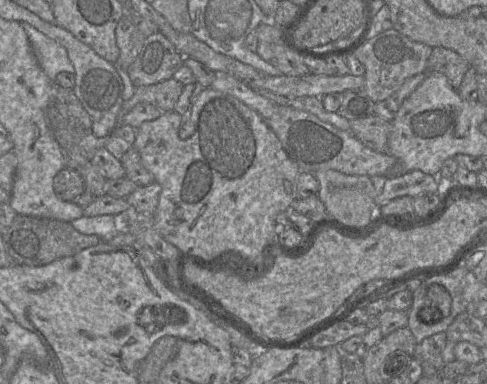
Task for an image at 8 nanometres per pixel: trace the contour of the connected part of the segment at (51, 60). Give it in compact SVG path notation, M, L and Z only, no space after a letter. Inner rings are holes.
M20 23L29 37L39 65L53 83L55 83L55 78L60 72L75 75L75 68L68 57L67 50L62 45L47 37L29 23Z

